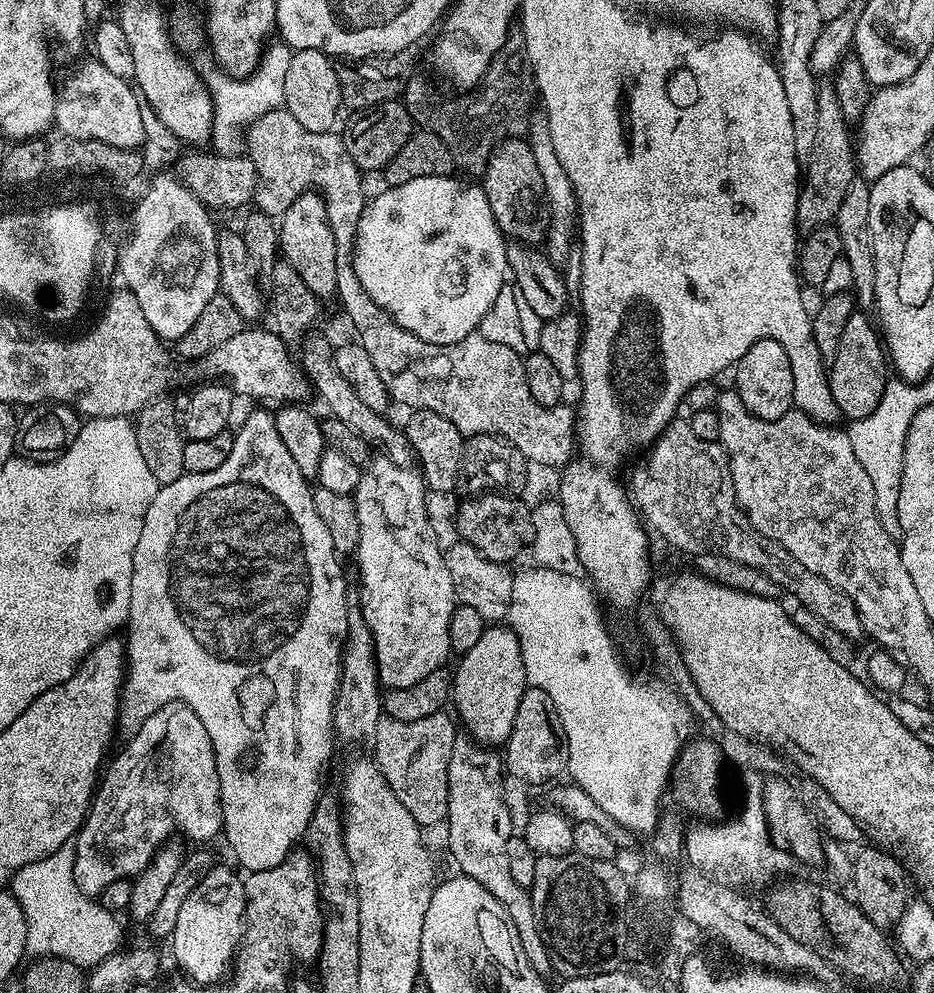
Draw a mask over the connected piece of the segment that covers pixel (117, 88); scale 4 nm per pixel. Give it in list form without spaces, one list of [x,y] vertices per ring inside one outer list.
[[[89,62],[68,81],[59,85],[56,94],[55,127],[65,136],[106,142],[119,148],[139,149],[145,143],[140,110],[135,94],[137,89],[128,80],[110,74],[106,66]]]

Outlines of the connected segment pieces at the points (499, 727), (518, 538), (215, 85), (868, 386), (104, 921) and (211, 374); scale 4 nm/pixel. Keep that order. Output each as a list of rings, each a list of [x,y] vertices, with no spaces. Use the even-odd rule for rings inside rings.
[[[507,626],[485,627],[482,638],[471,650],[462,653],[459,660],[456,673],[453,671],[450,676],[450,704],[456,707],[455,715],[463,731],[478,744],[507,745],[514,714],[518,714],[518,702],[522,702],[522,694],[529,687],[518,638]]]
[[[488,490],[461,499],[460,502],[460,509],[456,512],[456,532],[460,535],[457,537],[463,543],[477,548],[486,558],[496,560],[499,564],[508,564],[523,548],[525,551],[531,545],[534,534],[532,508],[524,505],[520,498]]]
[[[276,40],[265,47],[260,64],[247,77],[228,75],[218,67],[216,57],[209,47],[191,53],[190,63],[193,69],[203,78],[208,93],[211,94],[212,105],[216,113],[212,119],[211,149],[215,155],[234,157],[244,150],[245,128],[270,110],[283,107],[285,98],[286,73],[290,70],[290,58],[293,51],[283,41]]]
[[[864,310],[850,314],[846,327],[842,330],[842,338],[838,338],[838,354],[834,354],[826,372],[830,394],[841,417],[849,421],[866,418],[866,414],[870,414],[874,406],[878,406],[890,379],[890,364],[886,359],[886,348],[882,343],[881,333],[873,317],[868,315]]]
[[[75,843],[58,846],[54,854],[30,866],[22,866],[10,881],[12,897],[22,906],[26,918],[25,949],[33,957],[61,956],[85,970],[91,970],[107,956],[119,953],[124,932],[120,929],[117,913],[106,910],[93,897],[88,896],[74,882]]]
[[[245,326],[238,334],[234,334],[234,338],[226,338],[226,342],[222,342],[222,346],[218,346],[214,350],[210,350],[204,356],[199,357],[195,361],[196,364],[192,368],[192,372],[197,376],[197,381],[212,382],[220,381],[228,385],[237,397],[249,396],[252,400],[280,400],[276,402],[304,402],[308,392],[310,396],[310,385],[304,370],[298,363],[297,357],[288,353],[289,345],[284,342],[283,338],[275,330],[267,332],[264,328],[256,328],[260,326]]]

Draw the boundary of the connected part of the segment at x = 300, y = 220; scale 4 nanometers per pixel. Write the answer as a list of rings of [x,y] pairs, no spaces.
[[[313,190],[304,192],[294,201],[283,216],[279,217],[280,251],[283,259],[298,272],[306,286],[319,298],[336,295],[336,261],[338,245],[334,238],[332,223],[328,220],[328,205],[321,193]]]

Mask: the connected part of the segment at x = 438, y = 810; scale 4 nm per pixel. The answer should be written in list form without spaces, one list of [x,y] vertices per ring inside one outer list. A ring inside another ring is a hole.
[[[447,711],[435,712],[430,718],[402,722],[384,714],[376,724],[376,765],[402,806],[410,810],[410,818],[422,826],[443,825],[448,815],[448,767],[458,735],[457,721],[448,715]]]

